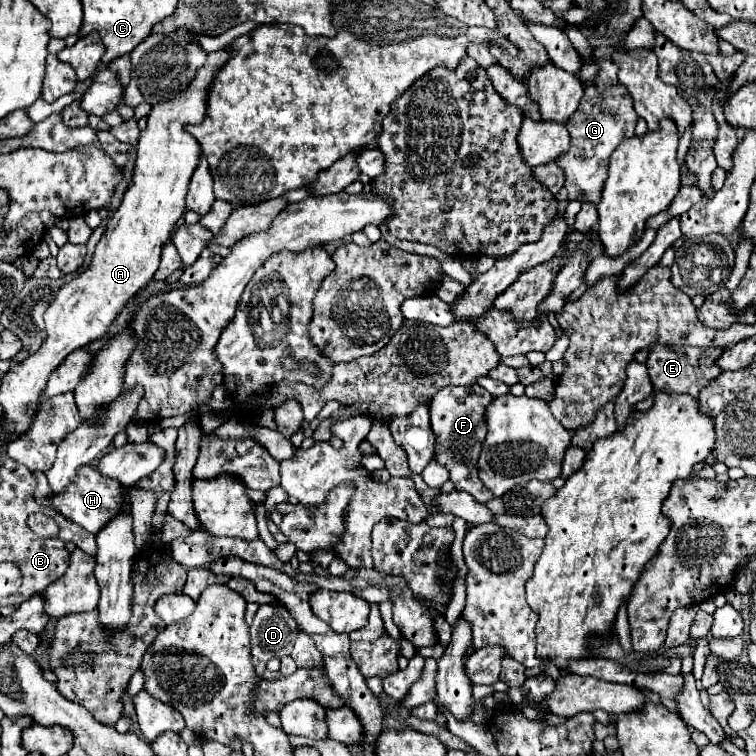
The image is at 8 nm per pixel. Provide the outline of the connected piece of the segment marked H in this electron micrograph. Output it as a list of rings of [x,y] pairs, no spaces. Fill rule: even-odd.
[[[84,465],[78,469],[74,481],[62,493],[50,495],[50,501],[52,501],[52,507],[58,513],[62,513],[66,519],[72,519],[74,523],[78,523],[80,527],[84,527],[90,533],[98,533],[98,529],[102,529],[102,525],[106,525],[106,521],[110,521],[114,517],[114,513],[120,511],[124,495],[126,495],[126,489],[122,489],[122,485],[118,485],[118,481],[104,477],[98,469],[94,469],[90,465]]]

